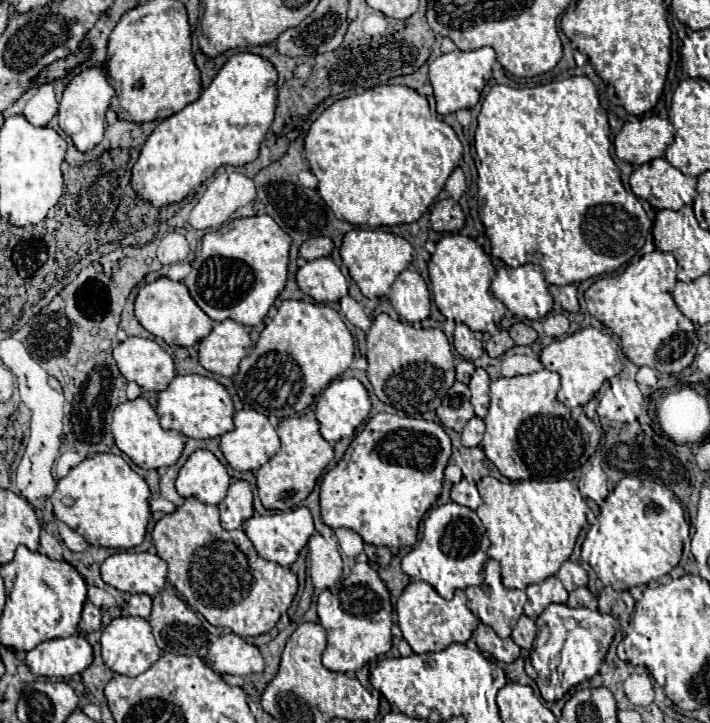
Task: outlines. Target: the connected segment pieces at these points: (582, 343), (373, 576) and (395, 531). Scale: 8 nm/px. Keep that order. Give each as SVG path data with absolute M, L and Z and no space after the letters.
M596 328L578 330L576 334L554 340L550 346L546 346L540 352L540 360L544 368L560 374L562 384L558 390L558 400L570 408L588 404L596 396L604 380L610 376L610 370L612 370L612 376L622 372L622 362L618 358L618 344L610 334L604 334Z
M356 564L348 578L340 580L332 590L324 590L318 596L318 616L328 634L322 664L332 672L356 672L392 646L390 594L370 564Z
M376 414L368 420L364 430L352 440L344 458L326 472L320 486L322 520L330 528L348 528L362 536L366 544L404 548L418 540L418 526L428 508L442 492L444 468L452 456L452 442L444 428L422 418L402 418L396 414Z

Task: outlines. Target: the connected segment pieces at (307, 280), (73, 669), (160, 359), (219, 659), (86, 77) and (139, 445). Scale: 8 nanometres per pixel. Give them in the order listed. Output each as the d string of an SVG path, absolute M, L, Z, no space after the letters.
M332 258L306 262L296 274L298 286L316 302L338 302L348 294L348 282Z
M84 636L46 640L26 654L26 664L36 676L70 678L92 664L92 646Z
M126 338L114 348L114 360L126 380L134 380L148 392L162 392L176 376L174 360L154 340Z
M236 634L220 636L208 650L210 668L220 674L248 676L264 670L264 658L254 644L248 644Z
M90 68L76 74L64 90L64 96L58 106L58 124L60 128L72 138L78 152L90 152L94 146L102 142L104 128L106 128L106 110L114 96L112 86L108 84L106 72L102 68Z
M136 398L116 406L112 420L112 436L116 446L130 456L130 460L140 468L162 468L172 466L184 450L184 436L178 430L164 430L158 422L154 406L146 398Z

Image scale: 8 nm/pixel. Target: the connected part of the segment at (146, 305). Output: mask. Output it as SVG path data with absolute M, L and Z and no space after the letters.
M158 278L144 288L140 288L136 298L136 318L138 322L152 332L156 338L162 338L166 344L176 346L194 346L202 338L206 338L212 330L212 320L198 308L198 304L190 298L188 288L182 282L174 282L170 278Z

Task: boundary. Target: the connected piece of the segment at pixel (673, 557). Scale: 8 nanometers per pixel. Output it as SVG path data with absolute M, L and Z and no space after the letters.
M622 478L618 486L610 492L610 496L604 500L604 506L600 508L596 522L584 538L582 560L586 560L592 566L602 584L612 586L616 592L630 590L632 586L644 586L666 576L680 562L682 544L690 538L689 531L690 523L685 516L684 508L672 490L654 480Z

